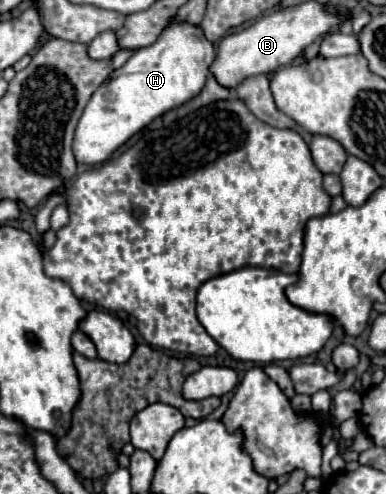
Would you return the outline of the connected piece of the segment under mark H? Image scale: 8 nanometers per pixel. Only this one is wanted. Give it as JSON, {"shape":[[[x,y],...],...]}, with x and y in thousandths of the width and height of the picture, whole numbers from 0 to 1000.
{"shape":[[[438,40],[402,89],[355,101],[313,138],[293,142],[288,158],[277,158],[236,194],[194,259],[189,312],[199,332],[267,332],[386,247],[510,194],[536,162],[552,117],[557,89],[531,77],[521,53]]]}

